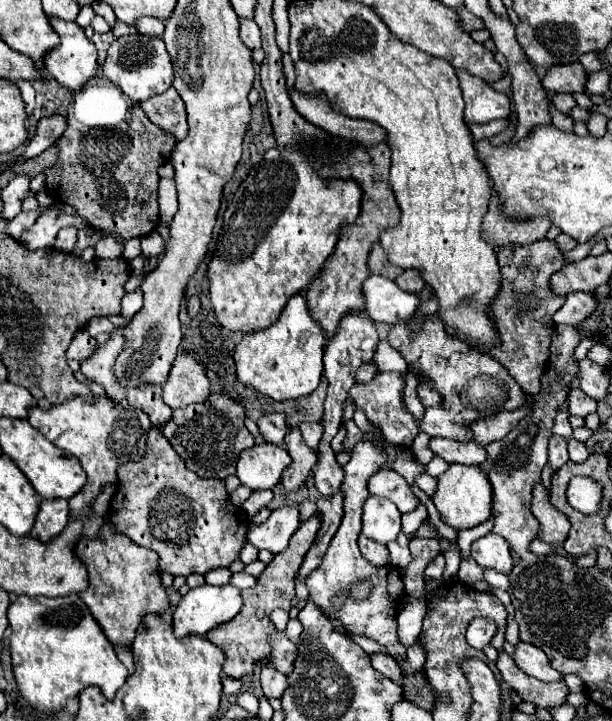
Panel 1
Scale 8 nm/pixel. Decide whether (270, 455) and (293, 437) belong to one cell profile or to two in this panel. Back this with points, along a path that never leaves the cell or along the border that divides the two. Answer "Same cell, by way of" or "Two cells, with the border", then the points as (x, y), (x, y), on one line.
Two cells, with the border (281, 483), (284, 470), (292, 463), (290, 453), (282, 444)

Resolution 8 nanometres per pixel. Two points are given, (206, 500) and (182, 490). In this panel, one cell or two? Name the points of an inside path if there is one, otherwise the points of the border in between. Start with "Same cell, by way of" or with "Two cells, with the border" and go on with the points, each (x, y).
Same cell, by way of (194, 493)

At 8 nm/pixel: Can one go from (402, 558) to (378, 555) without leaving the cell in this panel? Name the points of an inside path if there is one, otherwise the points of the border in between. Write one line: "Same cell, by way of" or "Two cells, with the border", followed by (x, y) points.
Two cells, with the border (387, 545), (391, 556), (391, 565)

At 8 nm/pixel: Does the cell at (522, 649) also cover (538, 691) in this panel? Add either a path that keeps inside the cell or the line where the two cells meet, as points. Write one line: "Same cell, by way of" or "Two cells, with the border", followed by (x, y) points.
Two cells, with the border (514, 659), (515, 663), (517, 664), (517, 667), (520, 668), (522, 672), (528, 674), (528, 676), (533, 676), (535, 679), (547, 683), (563, 681)

